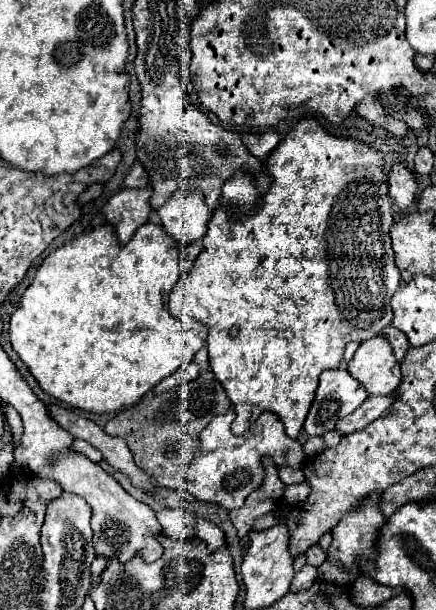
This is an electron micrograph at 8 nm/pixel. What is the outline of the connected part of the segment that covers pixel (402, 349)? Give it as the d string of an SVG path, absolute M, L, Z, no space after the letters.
M388 325L384 331L384 337L392 343L392 347L394 347L394 355L396 355L396 359L398 361L402 361L404 359L404 355L406 355L406 351L410 349L410 343L408 343L408 337L400 331L400 329L396 329L394 325Z

